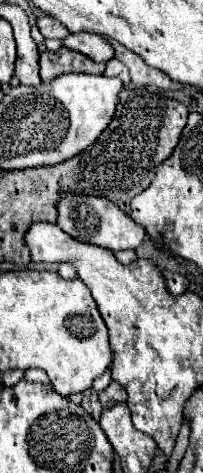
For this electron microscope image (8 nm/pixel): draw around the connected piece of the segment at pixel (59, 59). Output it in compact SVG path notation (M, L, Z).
M61 48L57 52L43 52L39 58L39 66L41 66L41 80L49 82L55 80L61 74L69 74L69 72L81 72L81 74L103 74L105 64L93 62L87 56Z

